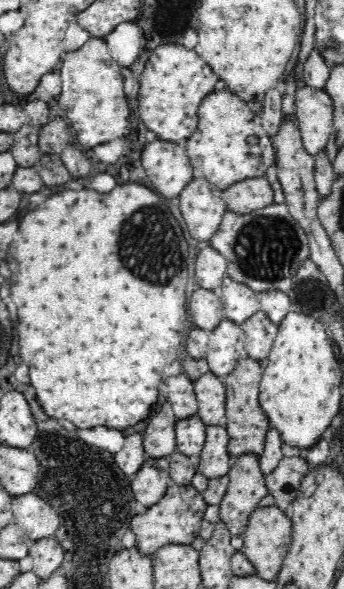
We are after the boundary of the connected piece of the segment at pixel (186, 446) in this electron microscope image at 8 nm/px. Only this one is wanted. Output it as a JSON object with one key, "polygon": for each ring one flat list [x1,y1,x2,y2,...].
{"polygon":[[198,415,178,419,175,424,176,451,197,460,206,441,206,425]]}

